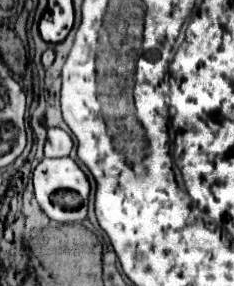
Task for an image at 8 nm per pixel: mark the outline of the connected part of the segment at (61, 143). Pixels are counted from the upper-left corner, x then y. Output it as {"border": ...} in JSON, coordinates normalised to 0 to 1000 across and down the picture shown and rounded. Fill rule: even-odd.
{"border":[[[261,448],[201,455],[201,497],[192,497],[192,545],[201,552],[295,545],[303,517],[312,517],[312,490],[278,455],[261,455]]]}

